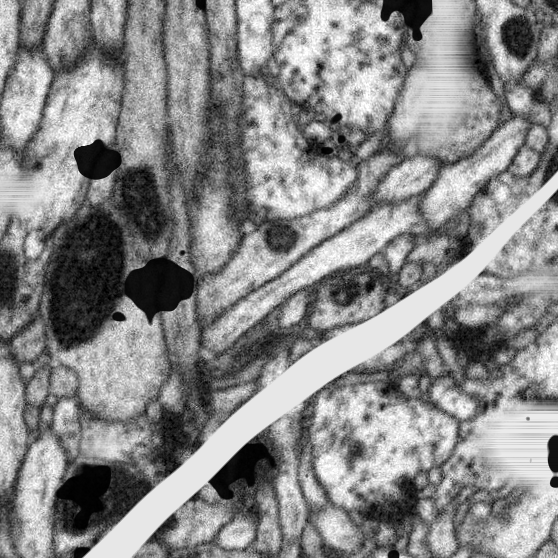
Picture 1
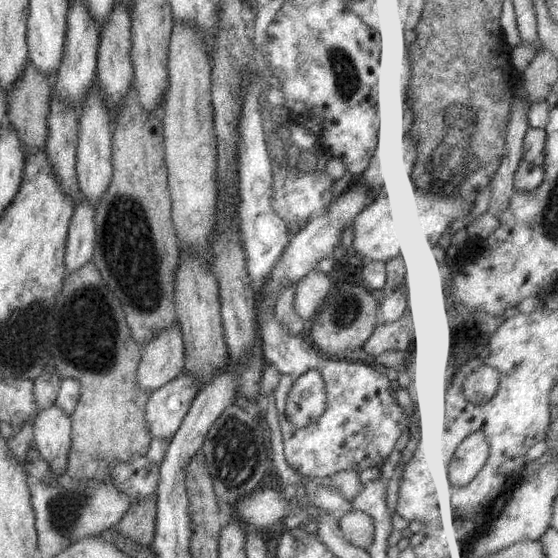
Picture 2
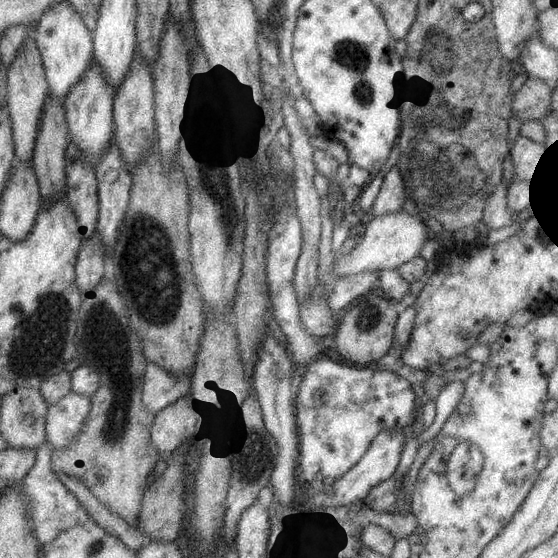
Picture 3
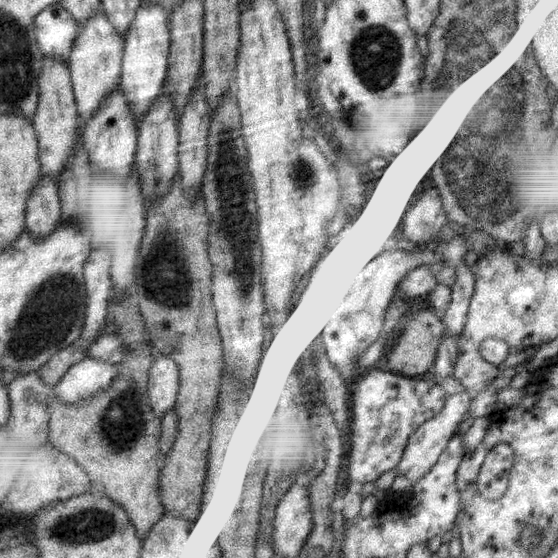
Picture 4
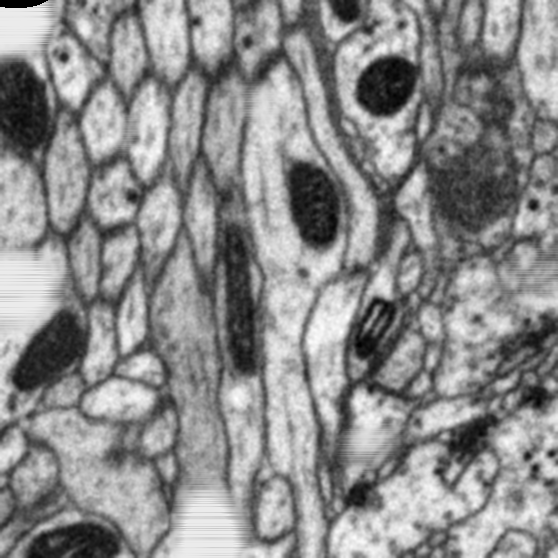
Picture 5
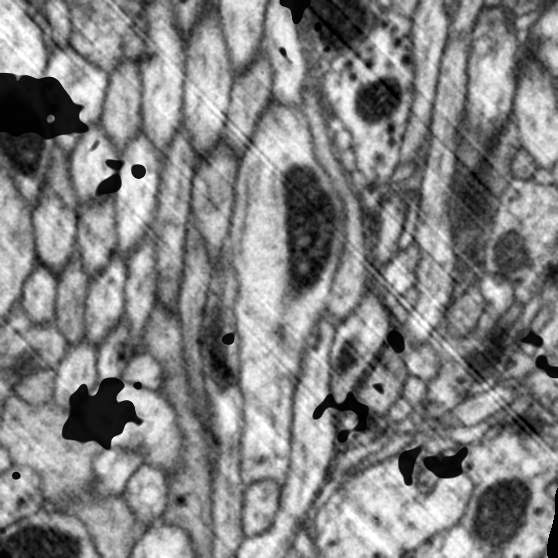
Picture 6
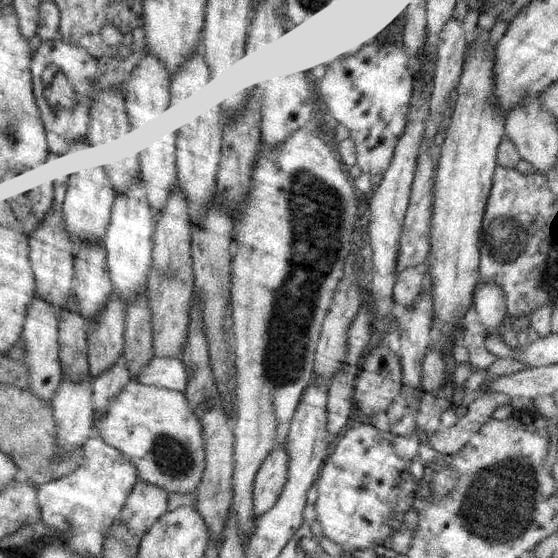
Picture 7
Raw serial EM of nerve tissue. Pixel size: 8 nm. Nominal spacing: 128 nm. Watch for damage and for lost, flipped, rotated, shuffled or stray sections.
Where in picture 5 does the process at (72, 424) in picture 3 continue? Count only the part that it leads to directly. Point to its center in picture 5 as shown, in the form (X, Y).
(116, 400)

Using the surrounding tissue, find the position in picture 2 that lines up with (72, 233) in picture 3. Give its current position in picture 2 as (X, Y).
(55, 233)

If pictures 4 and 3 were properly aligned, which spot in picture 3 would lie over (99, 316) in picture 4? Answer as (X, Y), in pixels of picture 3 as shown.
(88, 339)

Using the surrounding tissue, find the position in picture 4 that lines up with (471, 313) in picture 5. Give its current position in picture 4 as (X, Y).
(491, 305)

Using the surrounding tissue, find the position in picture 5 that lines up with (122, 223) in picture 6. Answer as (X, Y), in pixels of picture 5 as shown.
(137, 219)

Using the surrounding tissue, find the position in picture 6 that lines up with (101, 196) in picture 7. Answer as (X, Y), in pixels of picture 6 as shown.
(108, 201)

